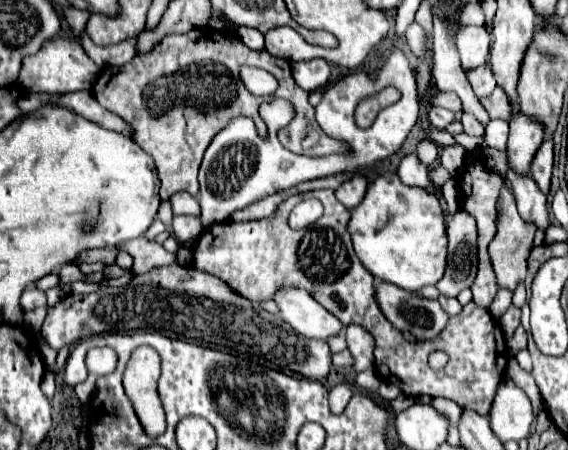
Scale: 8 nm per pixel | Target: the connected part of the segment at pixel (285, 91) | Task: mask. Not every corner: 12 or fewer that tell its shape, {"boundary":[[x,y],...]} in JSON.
{"boundary":[[288,82],[276,96],[290,100],[296,116],[278,132],[280,143],[304,156],[344,154],[346,144],[316,126],[308,92]]}

